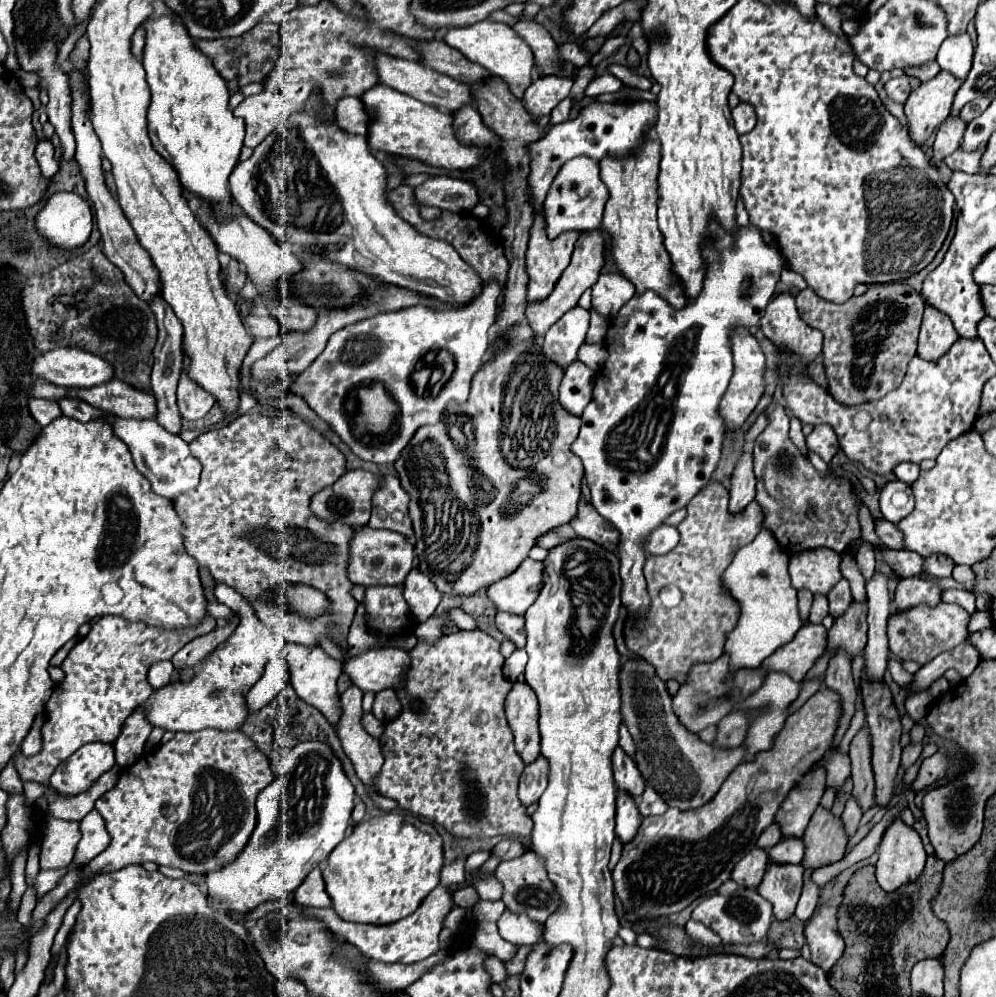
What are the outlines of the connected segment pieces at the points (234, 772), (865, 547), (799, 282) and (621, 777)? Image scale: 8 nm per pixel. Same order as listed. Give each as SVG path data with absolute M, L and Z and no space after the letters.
M241 729L177 733L171 741L159 745L153 753L145 753L137 763L127 767L117 785L95 801L95 809L105 819L111 843L97 859L81 869L81 879L91 873L117 871L145 861L177 867L185 873L209 873L227 867L237 859L241 849L245 849L245 843L249 843L257 825L255 799L273 779L275 773L269 767L269 757L265 757Z
M864 541L855 556L856 563L866 582L872 578L875 571L876 557L873 550L873 545L869 542Z
M785 267L785 269L781 271L781 283L787 285L787 287L797 287L797 289L805 289L805 287L807 287L805 279L803 279L801 275L797 275L797 273L795 273L793 269L789 269L789 267Z
M617 747L613 751L613 775L617 787L629 791L633 797L639 797L645 789L645 781L635 765L635 761L621 749Z

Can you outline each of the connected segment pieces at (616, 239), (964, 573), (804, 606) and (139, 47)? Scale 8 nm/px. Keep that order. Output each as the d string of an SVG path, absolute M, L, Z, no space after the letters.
M651 137L639 151L627 159L603 159L601 179L609 189L609 201L605 205L603 229L611 235L611 257L637 289L637 293L655 291L675 309L687 305L683 281L673 273L669 253L663 245L663 235L657 225L657 175L659 175L659 141Z
M955 565L955 569L953 569L953 579L959 581L959 583L963 583L965 589L971 591L971 587L973 587L973 579L975 579L975 577L973 577L971 567L967 567L967 565Z
M801 589L799 591L799 615L801 615L803 625L809 623L809 607L811 607L811 603L813 603L813 593Z
M141 25L133 35L133 55L143 57L143 47L145 47L145 27Z

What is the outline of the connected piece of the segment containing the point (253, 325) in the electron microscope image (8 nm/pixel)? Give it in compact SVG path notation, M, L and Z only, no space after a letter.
M245 313L245 315L241 315L241 319L243 319L243 323L247 325L247 329L249 329L249 333L253 335L253 337L277 337L279 333L283 333L281 331L281 325L277 323L277 317L275 315L265 315L265 317L259 317L259 315L249 315L249 313Z

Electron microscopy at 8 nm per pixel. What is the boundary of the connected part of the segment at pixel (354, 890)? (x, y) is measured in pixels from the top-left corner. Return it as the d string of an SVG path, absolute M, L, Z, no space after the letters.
M383 813L361 821L349 837L345 837L339 847L329 855L327 867L323 869L325 889L333 901L333 909L345 921L355 923L375 923L387 925L411 915L421 901L439 885L439 871L443 867L443 839L437 829L421 821L415 815Z

